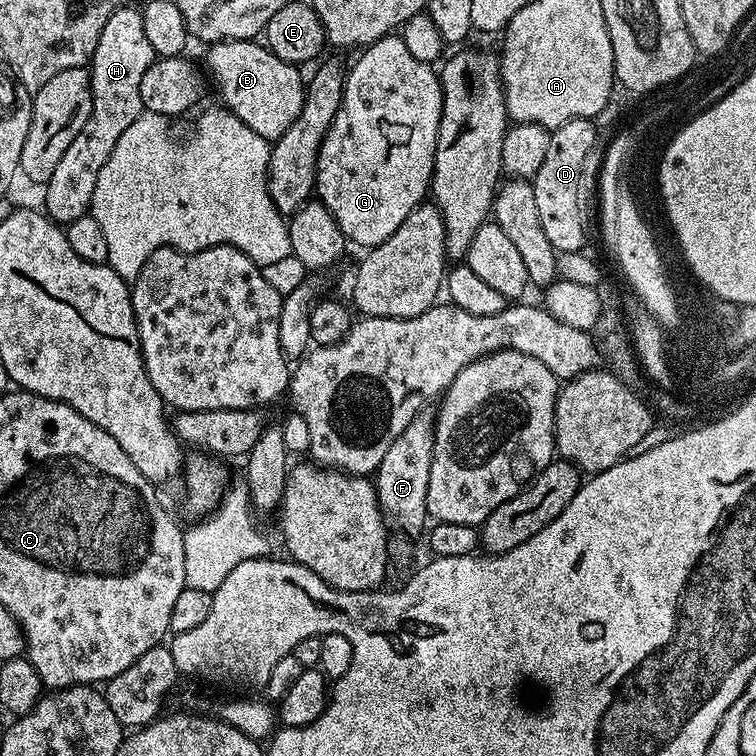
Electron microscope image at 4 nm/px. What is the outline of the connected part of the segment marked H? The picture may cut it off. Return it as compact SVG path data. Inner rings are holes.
M129 6L119 8L102 26L102 34L98 34L98 46L94 46L94 54L90 61L92 74L92 109L86 126L70 142L66 154L62 154L62 162L58 162L54 174L50 174L47 184L43 185L43 211L61 226L74 222L74 218L89 215L94 198L94 186L98 182L98 170L106 166L106 158L114 151L114 145L122 133L130 127L130 122L145 111L140 87L142 74L150 70L152 61L157 59L156 51L146 38L146 29L142 26L140 8Z

